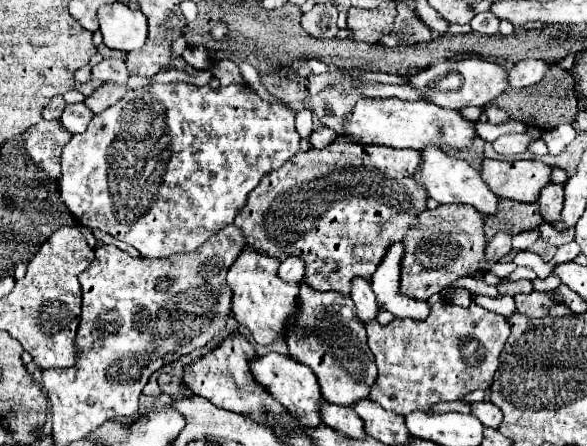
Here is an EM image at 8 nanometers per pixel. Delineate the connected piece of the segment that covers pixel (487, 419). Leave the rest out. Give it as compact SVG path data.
M479 401L479 403L473 403L471 405L471 413L487 427L493 427L497 429L503 421L503 413L497 405L493 405L491 401Z

